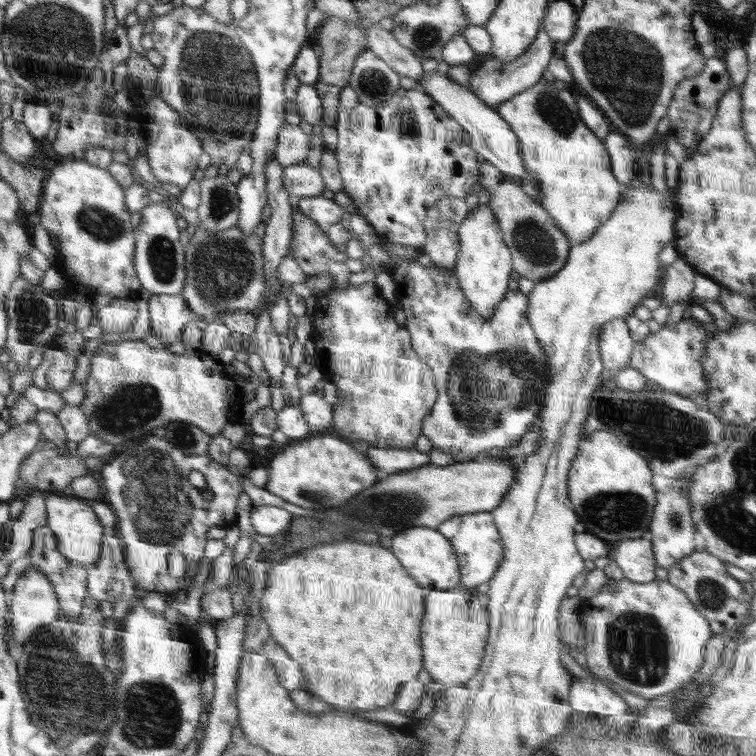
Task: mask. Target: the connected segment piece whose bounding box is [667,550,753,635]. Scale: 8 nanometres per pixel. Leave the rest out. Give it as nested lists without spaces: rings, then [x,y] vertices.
[[[692,551],[688,556],[675,562],[668,571],[667,581],[683,590],[690,603],[705,616],[714,635],[732,631],[738,620],[743,620],[751,608],[751,595],[743,583],[732,577],[726,571],[726,566],[721,558],[710,554],[708,551]]]

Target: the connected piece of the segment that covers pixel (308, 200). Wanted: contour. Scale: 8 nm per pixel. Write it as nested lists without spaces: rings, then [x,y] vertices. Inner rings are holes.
[[[322,195],[300,198],[298,208],[304,216],[311,218],[325,232],[331,225],[340,224],[342,218],[349,214],[346,210],[342,210],[333,199]]]

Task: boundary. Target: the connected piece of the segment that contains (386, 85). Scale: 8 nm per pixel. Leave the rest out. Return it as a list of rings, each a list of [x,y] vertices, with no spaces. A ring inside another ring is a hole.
[[[367,49],[361,52],[354,61],[348,85],[356,91],[360,103],[375,107],[384,104],[401,87],[399,80],[400,76],[395,70],[392,70],[381,58]]]

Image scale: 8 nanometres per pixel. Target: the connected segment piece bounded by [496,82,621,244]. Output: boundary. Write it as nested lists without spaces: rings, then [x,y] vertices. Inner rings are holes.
[[[548,82],[538,83],[518,94],[512,96],[508,100],[500,103],[496,106],[500,116],[506,121],[506,124],[512,128],[512,132],[516,134],[516,137],[519,138],[520,152],[522,160],[524,161],[526,167],[526,174],[529,177],[529,190],[540,194],[540,200],[538,201],[543,207],[544,210],[548,211],[550,217],[555,220],[556,226],[559,226],[560,230],[564,231],[564,234],[569,238],[572,244],[579,242],[584,242],[588,240],[599,226],[608,220],[613,213],[613,210],[618,206],[619,200],[621,199],[620,185],[621,183],[616,180],[616,177],[612,174],[610,157],[607,153],[606,148],[604,148],[603,141],[601,138],[598,138],[586,128],[584,122],[582,122],[582,117],[579,113],[579,108],[577,107],[577,102],[574,101],[574,98],[571,96],[571,93],[567,90],[558,90],[554,84],[549,84]]]

